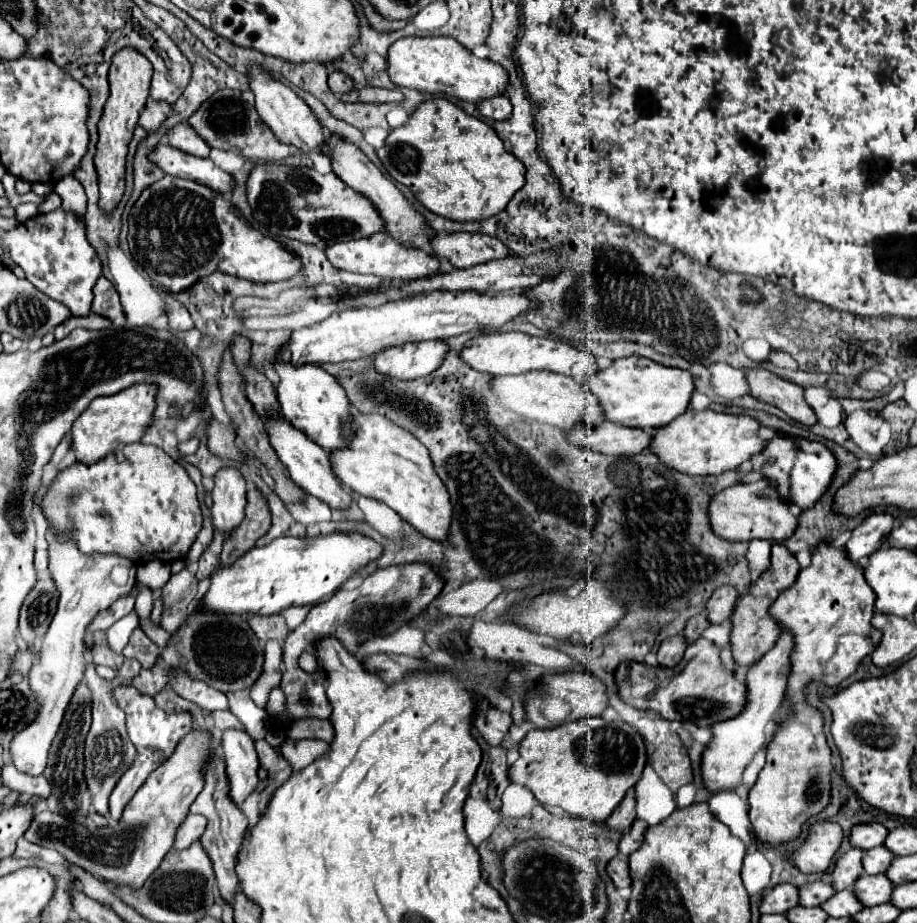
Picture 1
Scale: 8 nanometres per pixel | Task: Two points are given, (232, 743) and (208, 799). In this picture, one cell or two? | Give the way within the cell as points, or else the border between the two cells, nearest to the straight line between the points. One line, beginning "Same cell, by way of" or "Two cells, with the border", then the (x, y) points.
Two cells, with the border (222, 757), (224, 759), (224, 763), (226, 764), (226, 775), (230, 786), (230, 797), (233, 799), (234, 803), (236, 803), (238, 807), (241, 809)

